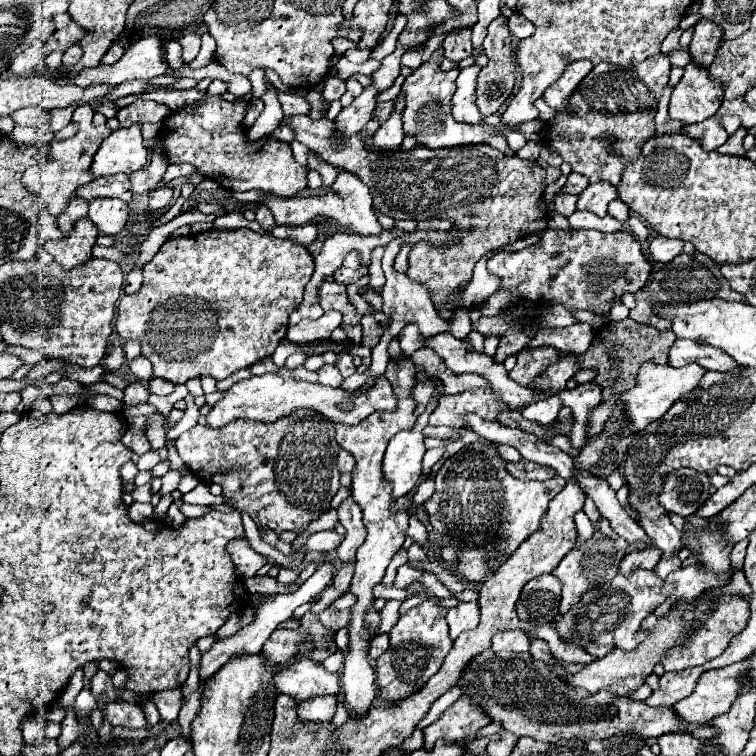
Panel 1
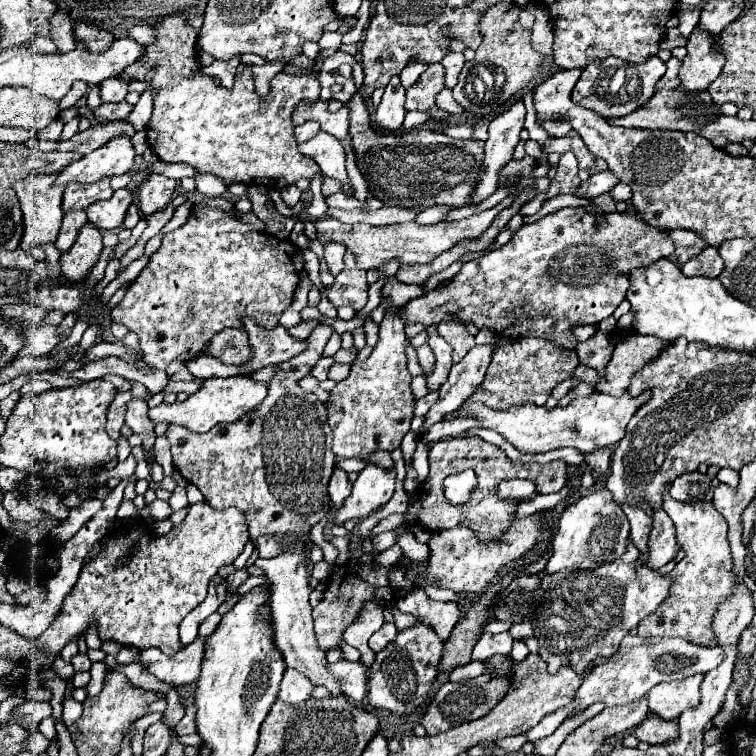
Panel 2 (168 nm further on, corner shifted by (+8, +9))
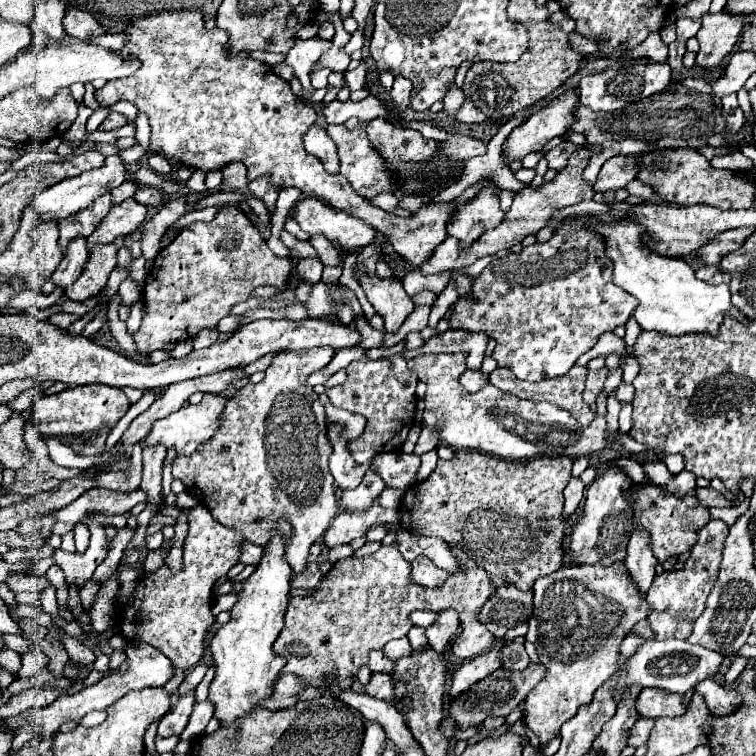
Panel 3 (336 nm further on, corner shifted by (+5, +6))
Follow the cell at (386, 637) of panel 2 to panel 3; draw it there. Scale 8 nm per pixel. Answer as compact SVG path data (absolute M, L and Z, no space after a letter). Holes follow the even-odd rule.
M402 638L402 640L390 640L384 648L382 648L382 652L388 656L388 658L402 658L402 656L408 656L408 654L412 654L412 648L410 648L410 642L408 642L408 638Z

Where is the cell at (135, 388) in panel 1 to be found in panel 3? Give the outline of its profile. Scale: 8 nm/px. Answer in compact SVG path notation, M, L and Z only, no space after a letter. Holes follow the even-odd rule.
M144 446L144 472L142 472L142 484L140 488L148 494L148 502L160 502L162 492L162 462L166 458L164 446Z

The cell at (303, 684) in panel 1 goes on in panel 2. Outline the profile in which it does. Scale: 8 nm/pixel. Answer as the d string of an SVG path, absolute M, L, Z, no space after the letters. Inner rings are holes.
M339 661L339 663L331 663L329 665L331 673L341 681L343 693L347 697L351 697L353 701L361 703L367 695L367 683L369 683L369 667L359 663L351 663L351 661Z

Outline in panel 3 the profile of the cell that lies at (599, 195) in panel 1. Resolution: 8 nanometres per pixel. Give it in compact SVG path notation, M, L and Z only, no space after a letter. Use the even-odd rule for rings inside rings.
M612 156L604 162L598 180L594 184L596 192L608 192L608 190L620 190L630 180L636 178L636 162L632 156Z

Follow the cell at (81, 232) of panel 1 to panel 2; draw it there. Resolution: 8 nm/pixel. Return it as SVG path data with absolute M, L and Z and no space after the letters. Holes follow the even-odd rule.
M91 223L83 225L79 231L79 237L75 241L75 247L71 251L61 255L61 273L69 283L79 283L83 281L93 265L99 261L99 255L103 251L103 241L101 241L101 231L95 231Z

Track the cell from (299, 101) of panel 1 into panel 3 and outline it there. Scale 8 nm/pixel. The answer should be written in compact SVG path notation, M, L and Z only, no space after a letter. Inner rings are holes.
M328 124L326 132L328 132L328 136L338 146L340 174L344 178L348 178L348 182L352 184L352 188L356 190L356 194L360 194L362 198L372 198L378 192L396 192L394 190L394 176L388 174L388 170L384 168L382 156L368 142L368 134L366 134L364 124L360 124L356 130L346 130L344 124Z

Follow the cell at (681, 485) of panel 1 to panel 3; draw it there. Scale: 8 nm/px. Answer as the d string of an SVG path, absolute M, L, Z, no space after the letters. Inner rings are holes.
M706 486L706 488L696 488L694 492L696 492L696 498L698 498L698 504L702 504L704 508L712 508L712 506L724 508L724 506L732 506L732 502L730 502L724 494L712 490L710 486Z

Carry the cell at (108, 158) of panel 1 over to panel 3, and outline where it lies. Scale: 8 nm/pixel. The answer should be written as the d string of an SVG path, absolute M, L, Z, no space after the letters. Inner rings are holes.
M108 156L100 168L94 168L94 170L84 172L84 174L74 176L74 178L66 178L66 180L58 182L58 184L46 188L32 202L32 206L40 212L40 218L44 218L44 220L50 220L50 218L52 220L62 220L62 218L70 216L70 214L76 214L78 210L88 208L98 196L102 196L102 194L110 192L112 188L120 186L124 180L126 180L126 164L124 164L124 160L120 156Z

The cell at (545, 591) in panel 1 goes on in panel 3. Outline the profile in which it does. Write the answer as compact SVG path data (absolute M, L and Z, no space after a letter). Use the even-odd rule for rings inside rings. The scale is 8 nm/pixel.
M514 584L500 586L482 606L480 622L496 636L502 638L510 628L528 622L534 610L532 590L518 590Z

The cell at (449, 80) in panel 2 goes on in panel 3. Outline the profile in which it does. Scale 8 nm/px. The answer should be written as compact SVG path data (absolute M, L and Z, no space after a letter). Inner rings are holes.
M454 84L454 86L450 86L450 90L446 92L446 98L444 98L444 108L450 112L450 114L454 114L462 104L464 104L464 100L466 100L466 96L464 96L464 92Z

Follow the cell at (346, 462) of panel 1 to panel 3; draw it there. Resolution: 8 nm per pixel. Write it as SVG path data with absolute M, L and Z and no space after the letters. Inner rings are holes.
M392 452L392 454L378 454L370 462L370 470L376 470L376 474L386 482L390 488L402 488L408 490L414 484L414 474L420 466L420 458L416 454L404 454L404 452Z

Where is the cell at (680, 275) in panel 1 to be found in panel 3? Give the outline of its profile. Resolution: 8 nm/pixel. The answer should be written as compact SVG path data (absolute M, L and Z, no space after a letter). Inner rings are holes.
M624 380L618 384L618 388L616 388L616 398L624 404L624 402L632 402L632 396L634 396L634 388L632 388L632 384L626 384Z

